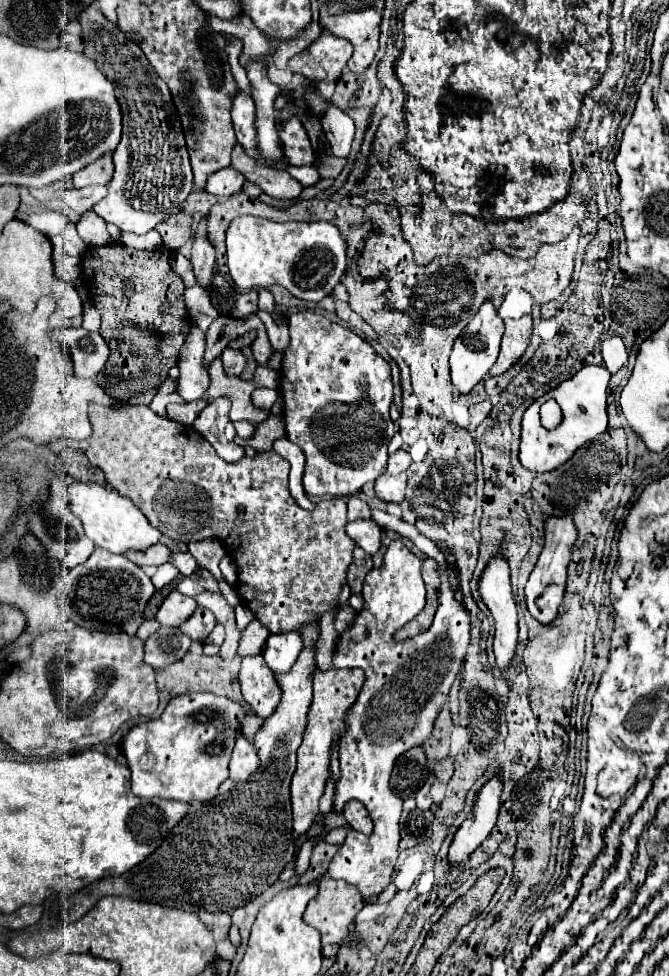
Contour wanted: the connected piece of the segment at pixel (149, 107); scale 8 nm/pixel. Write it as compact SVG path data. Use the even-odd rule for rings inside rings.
M95 6L81 10L77 22L81 24L85 44L83 54L113 82L123 114L123 138L113 154L115 174L109 182L109 194L97 202L93 210L123 232L147 234L159 222L177 214L193 188L193 172L181 120L167 84L153 70L137 42L127 38Z

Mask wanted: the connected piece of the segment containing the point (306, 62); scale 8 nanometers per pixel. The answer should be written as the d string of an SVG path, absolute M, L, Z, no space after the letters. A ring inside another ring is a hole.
M325 32L307 50L293 56L289 68L315 84L325 80L337 82L351 54L353 46L347 40Z

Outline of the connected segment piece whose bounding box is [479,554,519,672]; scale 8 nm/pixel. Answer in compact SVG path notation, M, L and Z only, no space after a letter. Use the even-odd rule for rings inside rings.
M499 554L497 558L493 558L487 568L481 574L481 582L479 582L479 594L483 598L483 602L487 604L487 608L491 610L493 618L495 618L495 640L493 640L493 650L495 650L495 660L501 672L505 672L505 668L509 668L513 664L513 656L517 650L517 608L515 608L515 600L511 594L511 584L509 584L509 566L503 560L503 556Z

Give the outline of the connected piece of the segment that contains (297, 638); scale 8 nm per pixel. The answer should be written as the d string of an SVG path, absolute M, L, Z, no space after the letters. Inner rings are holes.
M283 632L269 636L263 658L273 672L287 672L297 660L297 654L301 654L301 634Z

